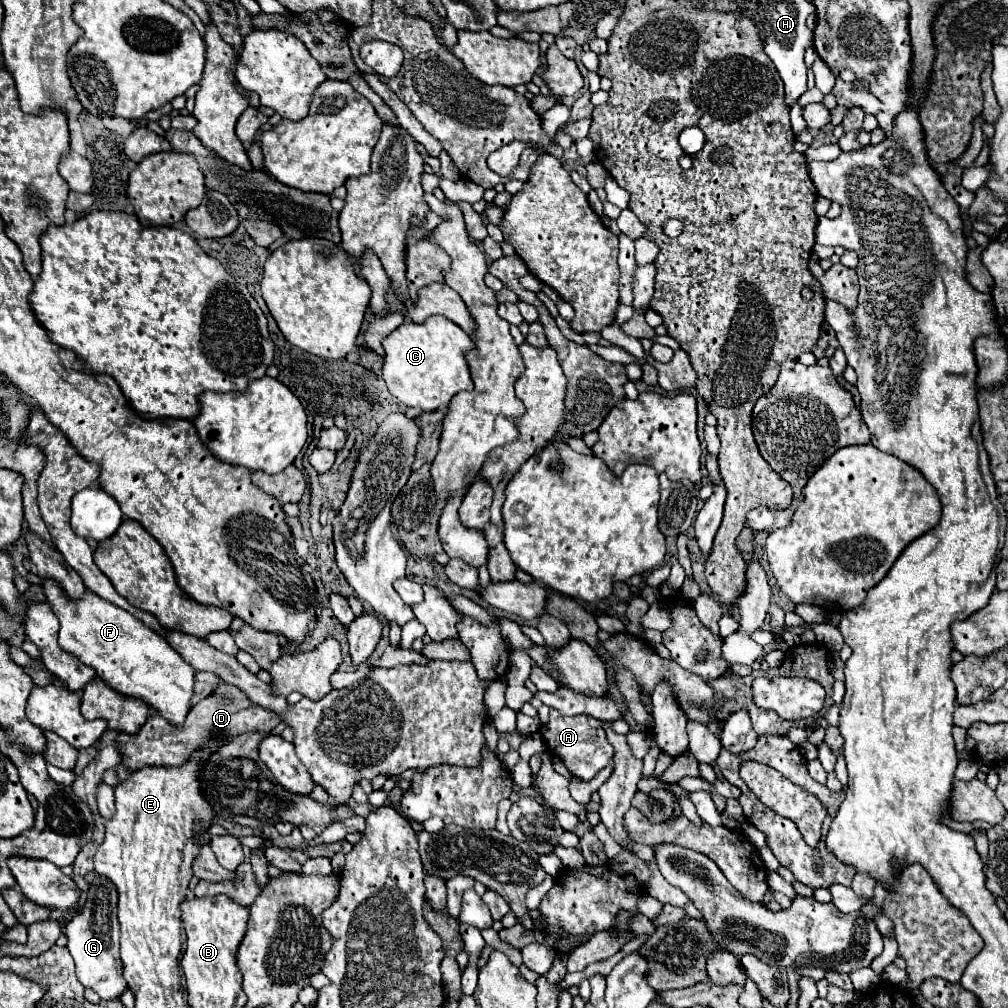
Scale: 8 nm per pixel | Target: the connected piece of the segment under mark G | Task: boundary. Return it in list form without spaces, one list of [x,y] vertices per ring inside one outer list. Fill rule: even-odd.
[[[98,877],[94,885],[88,891],[88,897],[82,905],[82,909],[66,923],[66,935],[68,935],[68,949],[76,963],[76,975],[84,987],[94,989],[102,999],[114,1001],[120,999],[122,993],[128,989],[122,977],[120,967],[120,953],[118,953],[118,917],[116,917],[116,887],[104,877]]]

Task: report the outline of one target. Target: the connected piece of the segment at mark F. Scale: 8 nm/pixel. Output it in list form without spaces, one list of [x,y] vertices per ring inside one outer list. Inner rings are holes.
[[[44,583],[44,593],[60,621],[58,641],[64,651],[70,651],[82,659],[82,663],[94,667],[98,677],[102,677],[114,691],[124,697],[142,699],[156,715],[164,717],[174,727],[184,725],[194,695],[196,671],[168,645],[166,639],[150,631],[132,613],[100,599],[92,591],[88,591],[84,599],[74,601],[64,599],[64,591],[60,591],[56,583]]]

